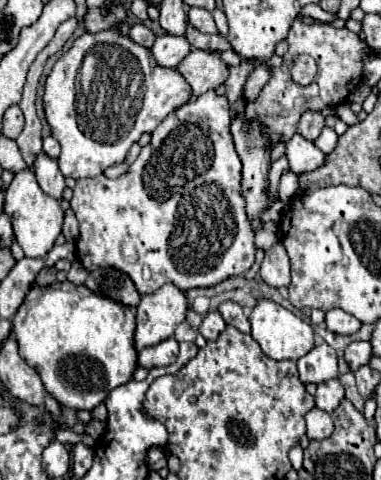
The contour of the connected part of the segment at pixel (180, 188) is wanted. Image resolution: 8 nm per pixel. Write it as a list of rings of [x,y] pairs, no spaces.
[[[214,89],[206,91],[204,95],[196,97],[194,101],[178,107],[174,113],[170,113],[154,131],[152,131],[152,139],[146,147],[142,147],[140,155],[136,157],[136,161],[130,165],[130,169],[116,177],[116,179],[108,179],[106,175],[98,175],[98,177],[86,177],[86,179],[78,179],[76,187],[74,187],[74,197],[70,199],[72,211],[80,223],[80,237],[76,243],[78,249],[78,259],[80,263],[88,269],[94,271],[98,267],[118,267],[120,271],[126,271],[138,293],[146,295],[146,293],[154,293],[158,291],[162,285],[166,283],[174,283],[178,289],[186,291],[192,287],[214,287],[220,281],[228,279],[228,277],[236,277],[240,273],[246,273],[252,263],[254,263],[254,253],[256,253],[256,245],[254,245],[254,231],[250,227],[250,221],[246,219],[246,211],[244,211],[244,203],[242,203],[242,191],[240,191],[240,171],[242,171],[242,163],[236,155],[234,149],[234,141],[230,135],[230,105],[228,105],[228,97],[226,95],[216,95]]]

